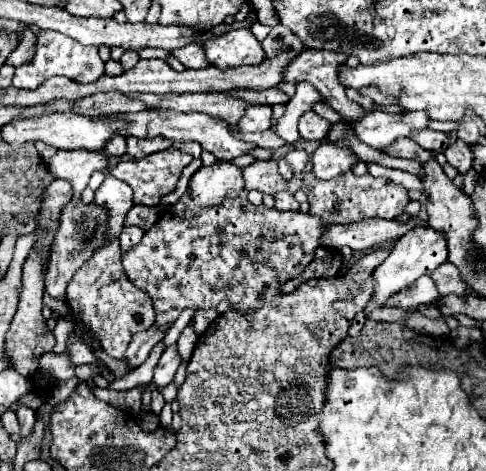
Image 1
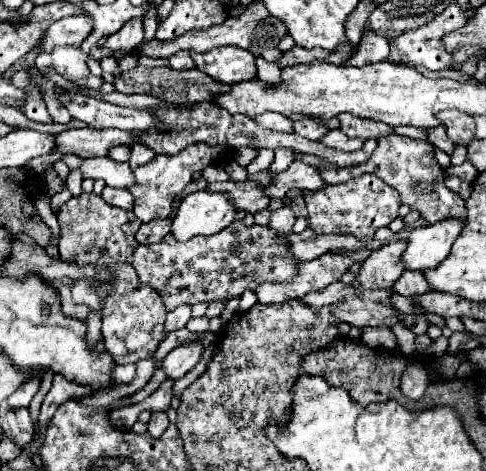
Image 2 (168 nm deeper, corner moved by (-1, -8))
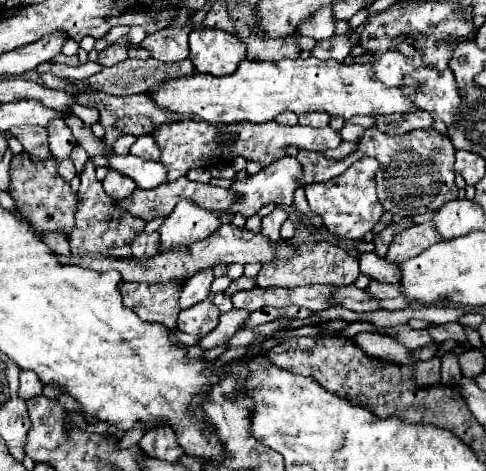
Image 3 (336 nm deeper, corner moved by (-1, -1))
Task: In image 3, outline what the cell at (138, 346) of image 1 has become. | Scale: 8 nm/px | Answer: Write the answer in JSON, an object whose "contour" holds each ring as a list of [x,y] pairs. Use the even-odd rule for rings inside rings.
{"contour":[[[205,269],[205,271],[189,277],[183,291],[181,291],[181,307],[187,309],[189,305],[193,305],[193,301],[207,299],[207,295],[211,293],[213,279],[215,277],[211,275],[211,269]]]}

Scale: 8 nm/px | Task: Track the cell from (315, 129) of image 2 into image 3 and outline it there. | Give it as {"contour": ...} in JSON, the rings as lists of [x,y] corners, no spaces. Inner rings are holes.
{"contour":[[[301,113],[299,115],[299,125],[327,127],[329,125],[329,117],[327,117],[327,113]]]}

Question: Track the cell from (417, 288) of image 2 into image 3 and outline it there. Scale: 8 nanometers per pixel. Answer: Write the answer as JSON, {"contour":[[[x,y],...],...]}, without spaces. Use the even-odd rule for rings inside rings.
{"contour":[[[361,253],[359,255],[359,265],[361,273],[367,275],[369,279],[375,279],[379,283],[399,283],[399,271],[393,263],[387,259],[377,257],[375,253]]]}

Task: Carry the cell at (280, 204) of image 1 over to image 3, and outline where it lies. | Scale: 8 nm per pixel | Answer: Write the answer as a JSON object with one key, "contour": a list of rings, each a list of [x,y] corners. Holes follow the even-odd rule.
{"contour":[[[277,207],[277,209],[271,211],[267,217],[263,217],[261,233],[263,233],[267,239],[279,243],[279,241],[281,241],[281,237],[279,237],[279,229],[281,229],[281,225],[283,225],[285,219],[287,219],[287,211],[281,209],[281,207]]]}

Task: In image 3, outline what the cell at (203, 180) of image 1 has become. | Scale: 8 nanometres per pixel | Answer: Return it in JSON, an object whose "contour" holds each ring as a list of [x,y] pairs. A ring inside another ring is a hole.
{"contour":[[[179,201],[173,213],[163,221],[159,229],[159,251],[169,251],[175,245],[191,245],[207,239],[219,229],[219,217],[207,209],[193,205],[191,201]]]}

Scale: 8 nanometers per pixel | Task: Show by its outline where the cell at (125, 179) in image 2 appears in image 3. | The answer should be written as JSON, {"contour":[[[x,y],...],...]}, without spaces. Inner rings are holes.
{"contour":[[[111,155],[109,169],[131,177],[141,189],[155,189],[167,181],[167,167],[159,161],[145,161],[133,155]]]}

